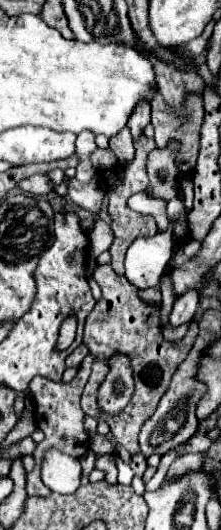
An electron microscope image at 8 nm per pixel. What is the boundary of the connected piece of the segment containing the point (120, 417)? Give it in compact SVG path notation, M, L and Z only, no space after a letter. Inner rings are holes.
M101 264L95 266L93 270L93 280L97 280L103 298L101 302L95 304L95 308L91 310L91 314L87 316L85 322L85 334L83 334L83 344L91 350L91 352L101 352L95 362L93 362L93 370L89 376L89 382L85 384L83 396L81 396L81 408L87 416L99 418L109 422L111 426L111 434L113 440L127 448L129 454L139 454L139 444L137 444L137 436L141 432L141 426L153 416L161 396L167 392L169 388L169 380L173 376L173 372L177 370L177 366L185 360L185 356L189 354L189 350L193 348L193 342L197 338L197 324L191 322L187 336L181 342L165 342L161 336L161 322L159 322L159 306L151 306L145 304L139 296L137 296L137 288L131 286L131 282L125 276L115 274L115 270L109 264ZM111 352L125 352L125 356L129 356L131 362L131 370L133 370L133 380L135 380L135 392L131 402L125 406L125 410L121 410L119 414L111 416L105 414L99 404L97 404L97 390L103 382L103 374L107 374L107 356Z

